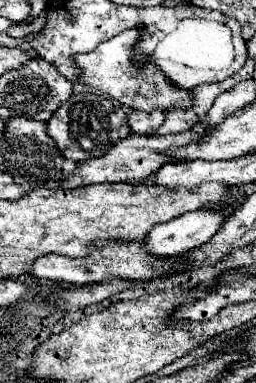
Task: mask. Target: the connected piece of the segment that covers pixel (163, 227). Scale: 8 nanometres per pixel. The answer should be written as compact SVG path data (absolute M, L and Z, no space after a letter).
M195 210L153 226L143 246L153 258L181 256L205 242L221 228L223 210Z

